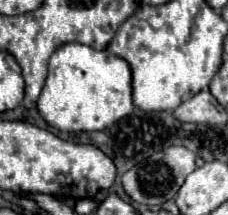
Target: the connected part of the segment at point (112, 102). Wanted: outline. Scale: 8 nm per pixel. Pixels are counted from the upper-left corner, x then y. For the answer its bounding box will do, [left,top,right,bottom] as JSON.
[38,43,132,133]

